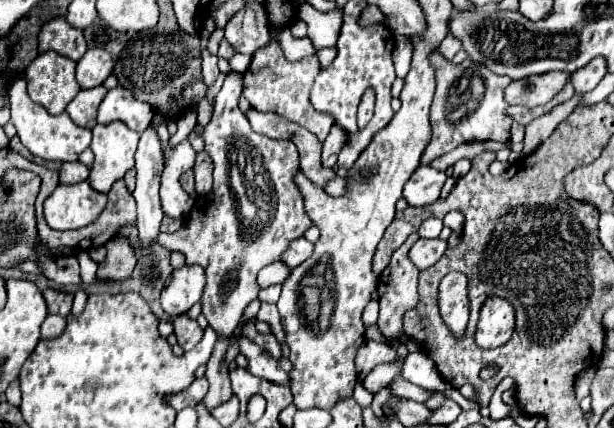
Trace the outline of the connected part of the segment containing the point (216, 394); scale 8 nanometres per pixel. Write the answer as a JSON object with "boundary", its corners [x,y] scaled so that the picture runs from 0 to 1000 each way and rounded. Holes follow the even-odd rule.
{"boundary":[[[378,168],[368,178],[362,210],[349,234],[349,271],[342,290],[332,299],[329,318],[336,332],[336,355],[349,379],[349,435],[345,449],[329,458],[309,505],[300,514],[296,533],[283,547],[257,547],[254,570],[267,575],[277,589],[296,589],[303,598],[306,621],[329,621],[336,636],[336,668],[326,696],[329,734],[336,738],[342,766],[358,776],[358,799],[345,818],[342,841],[336,846],[336,888],[342,897],[339,921],[329,944],[342,963],[345,953],[371,939],[378,930],[378,907],[371,888],[371,855],[365,846],[365,827],[371,813],[371,794],[384,771],[397,720],[420,696],[423,668],[417,659],[417,640],[456,607],[456,593],[469,579],[479,556],[495,551],[495,542],[508,528],[508,514],[495,495],[492,453],[479,430],[476,411],[489,393],[482,341],[469,327],[440,327],[427,313],[417,313],[407,299],[404,276],[388,252],[388,229],[394,220],[394,178]],[[375,364],[384,364],[391,425],[401,439],[401,458],[417,481],[417,533],[397,533],[391,505],[391,472],[378,439],[375,421]]]}

